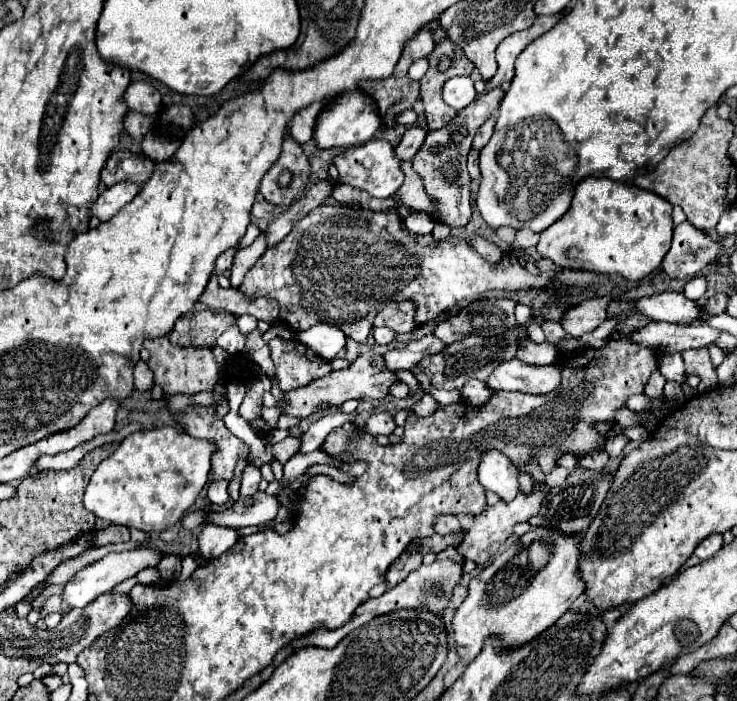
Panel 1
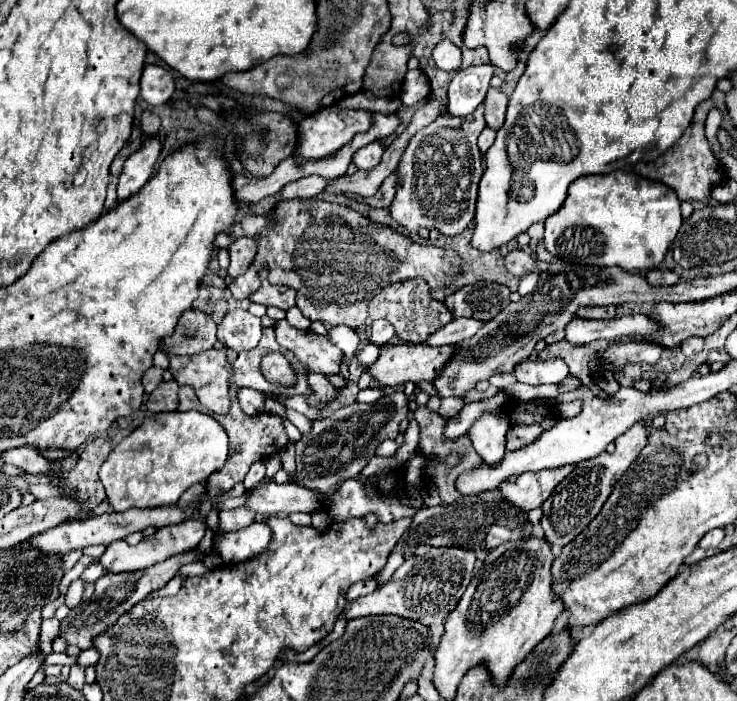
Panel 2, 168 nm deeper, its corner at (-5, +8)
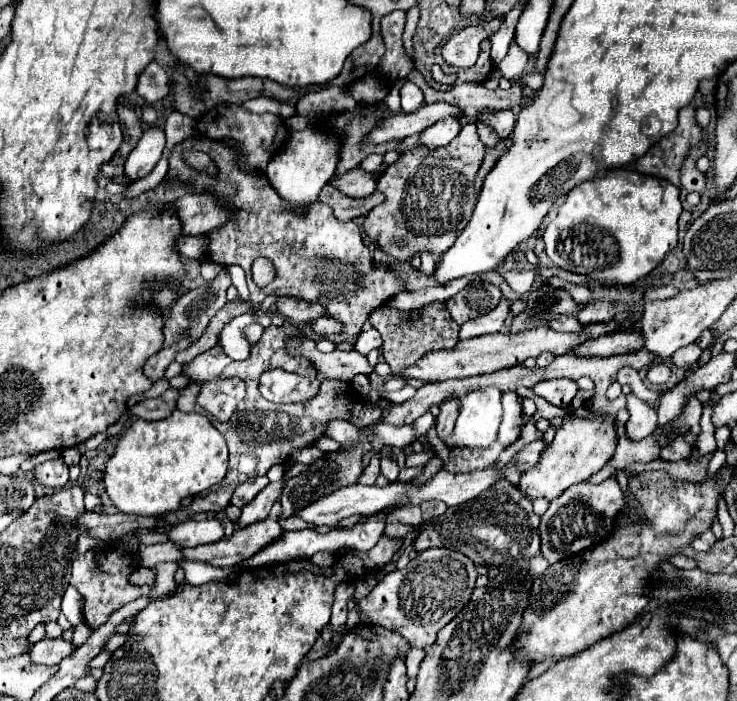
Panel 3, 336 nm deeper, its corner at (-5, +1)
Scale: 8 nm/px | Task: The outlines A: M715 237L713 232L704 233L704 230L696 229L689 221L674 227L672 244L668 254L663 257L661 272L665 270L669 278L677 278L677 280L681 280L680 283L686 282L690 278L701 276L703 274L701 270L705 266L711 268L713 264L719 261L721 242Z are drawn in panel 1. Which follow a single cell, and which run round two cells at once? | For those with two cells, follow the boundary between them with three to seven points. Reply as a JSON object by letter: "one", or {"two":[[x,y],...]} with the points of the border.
{"A":"one"}

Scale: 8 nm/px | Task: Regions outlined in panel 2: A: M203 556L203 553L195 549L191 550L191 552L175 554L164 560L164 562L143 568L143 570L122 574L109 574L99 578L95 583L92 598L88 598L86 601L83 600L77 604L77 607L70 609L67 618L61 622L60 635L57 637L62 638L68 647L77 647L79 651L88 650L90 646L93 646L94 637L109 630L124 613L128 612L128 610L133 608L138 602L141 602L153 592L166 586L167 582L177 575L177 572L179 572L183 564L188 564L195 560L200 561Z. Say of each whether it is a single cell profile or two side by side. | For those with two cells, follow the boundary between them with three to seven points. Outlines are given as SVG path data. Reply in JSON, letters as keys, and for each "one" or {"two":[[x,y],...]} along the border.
{"A":"one"}

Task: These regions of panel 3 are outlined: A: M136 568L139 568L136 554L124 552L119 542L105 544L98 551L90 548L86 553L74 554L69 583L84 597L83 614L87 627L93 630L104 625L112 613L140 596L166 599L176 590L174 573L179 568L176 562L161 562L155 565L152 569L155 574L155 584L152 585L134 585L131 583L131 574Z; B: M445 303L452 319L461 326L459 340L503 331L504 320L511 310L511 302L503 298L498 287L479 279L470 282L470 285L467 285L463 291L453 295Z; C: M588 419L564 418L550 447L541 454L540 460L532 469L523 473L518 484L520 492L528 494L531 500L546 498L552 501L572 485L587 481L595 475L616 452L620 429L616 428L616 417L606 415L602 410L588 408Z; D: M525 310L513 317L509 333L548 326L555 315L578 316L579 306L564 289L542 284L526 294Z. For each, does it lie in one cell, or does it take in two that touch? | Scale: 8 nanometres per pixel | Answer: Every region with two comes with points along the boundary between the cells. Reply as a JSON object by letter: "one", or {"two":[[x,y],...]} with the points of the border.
{"A":"one","B":{"two":[[503,298],[489,312],[471,318],[460,325]]},"C":"one","D":"one"}

